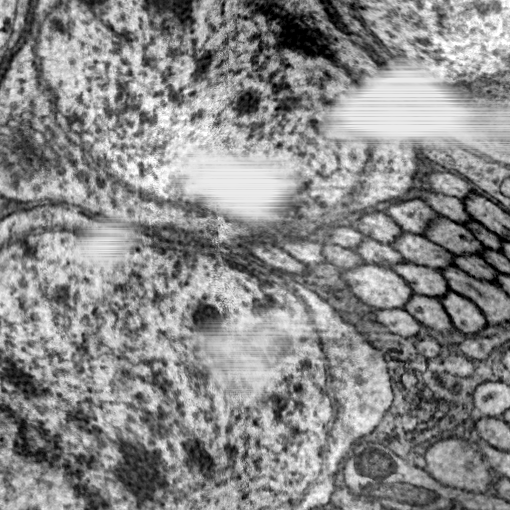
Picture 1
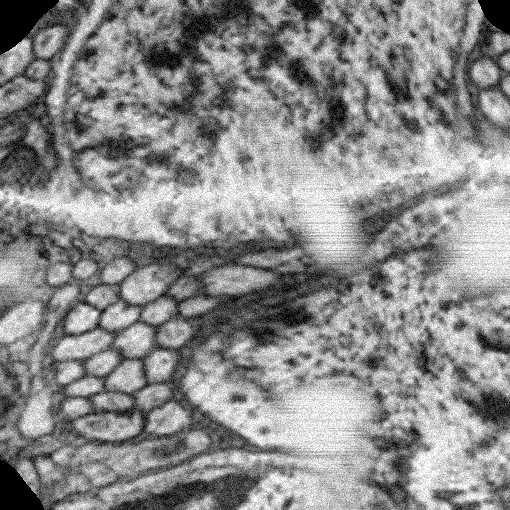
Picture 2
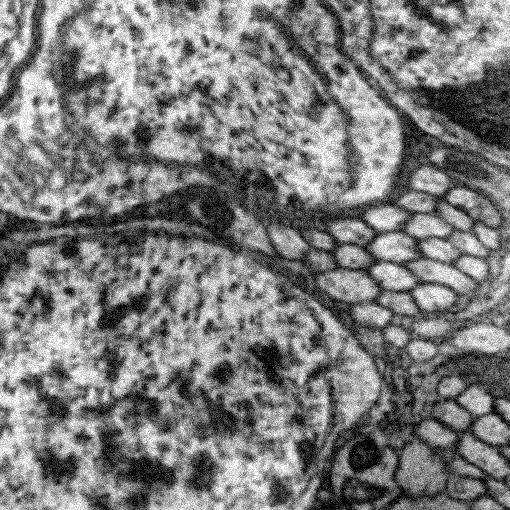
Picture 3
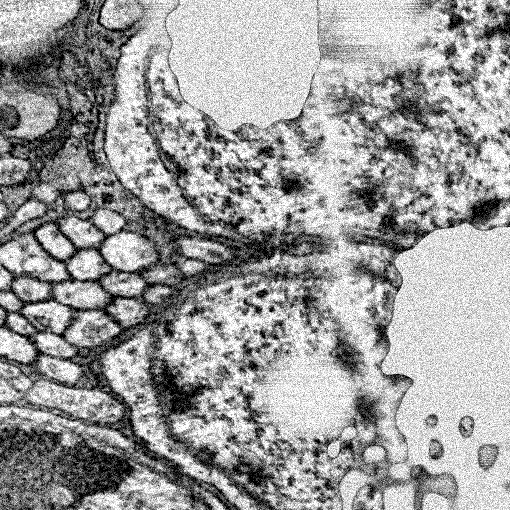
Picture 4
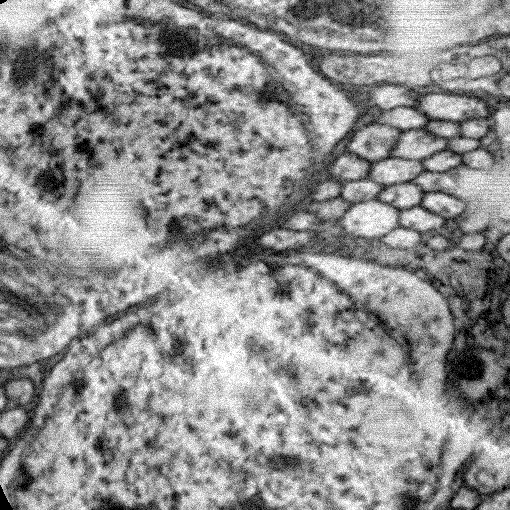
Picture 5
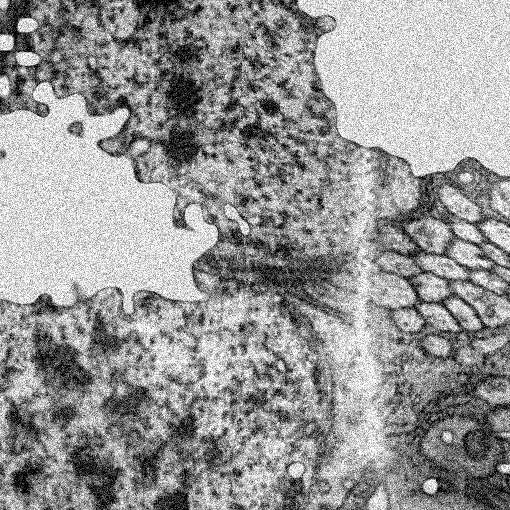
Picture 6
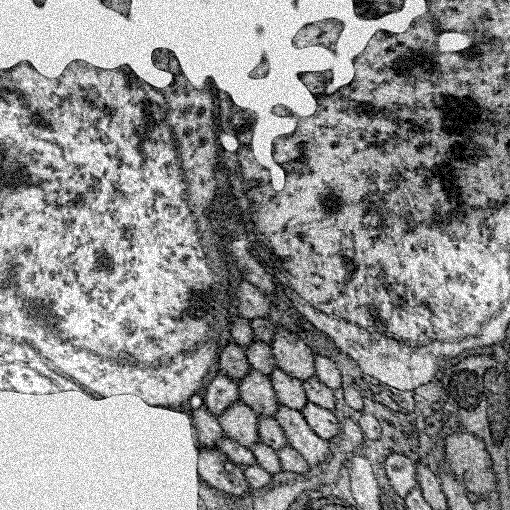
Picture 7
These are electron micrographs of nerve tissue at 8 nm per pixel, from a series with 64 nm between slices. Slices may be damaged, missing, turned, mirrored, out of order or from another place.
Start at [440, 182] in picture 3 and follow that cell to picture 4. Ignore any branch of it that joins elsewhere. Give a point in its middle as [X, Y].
[61, 370]

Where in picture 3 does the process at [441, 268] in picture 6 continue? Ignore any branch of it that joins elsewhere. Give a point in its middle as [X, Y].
[391, 245]

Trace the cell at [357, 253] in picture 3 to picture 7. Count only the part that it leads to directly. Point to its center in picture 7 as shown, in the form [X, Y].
[262, 359]

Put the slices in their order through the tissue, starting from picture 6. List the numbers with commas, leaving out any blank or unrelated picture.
6, 4, 5, 1, 7, 2, 3

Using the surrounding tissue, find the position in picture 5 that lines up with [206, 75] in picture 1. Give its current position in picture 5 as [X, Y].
[103, 111]

